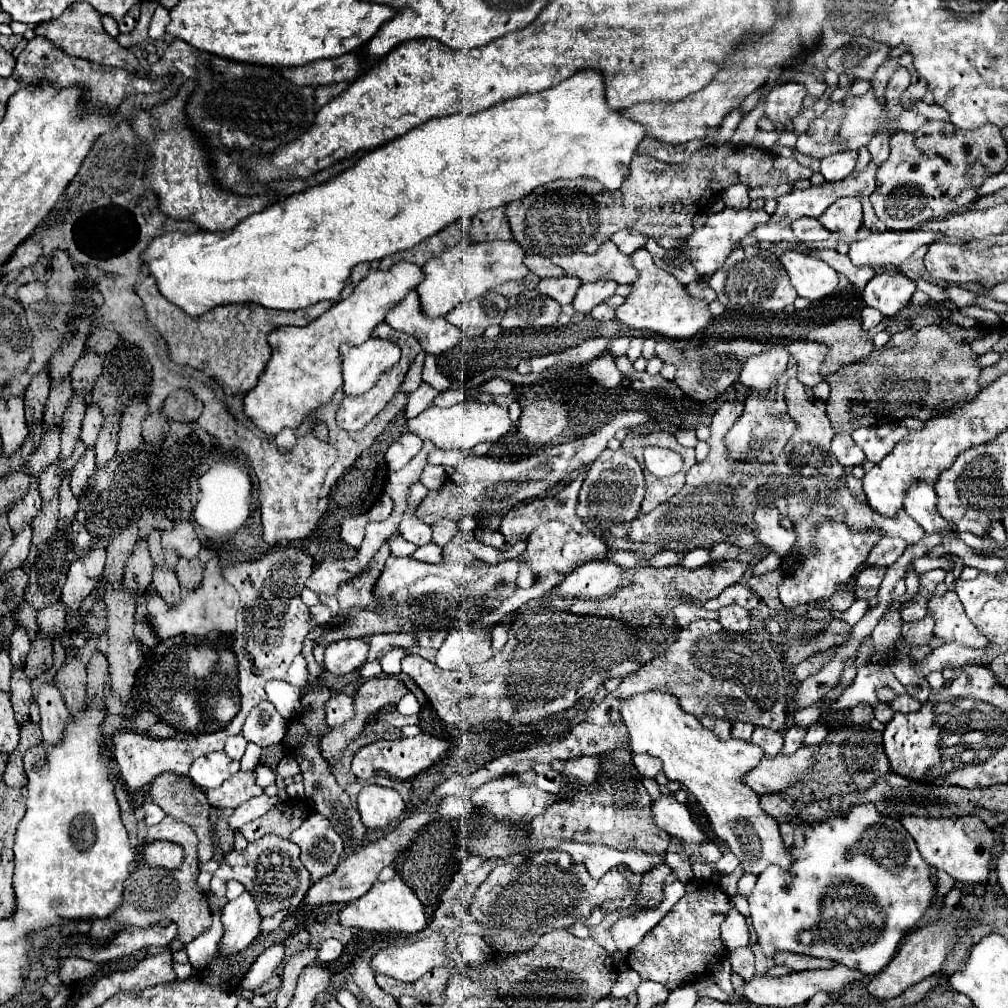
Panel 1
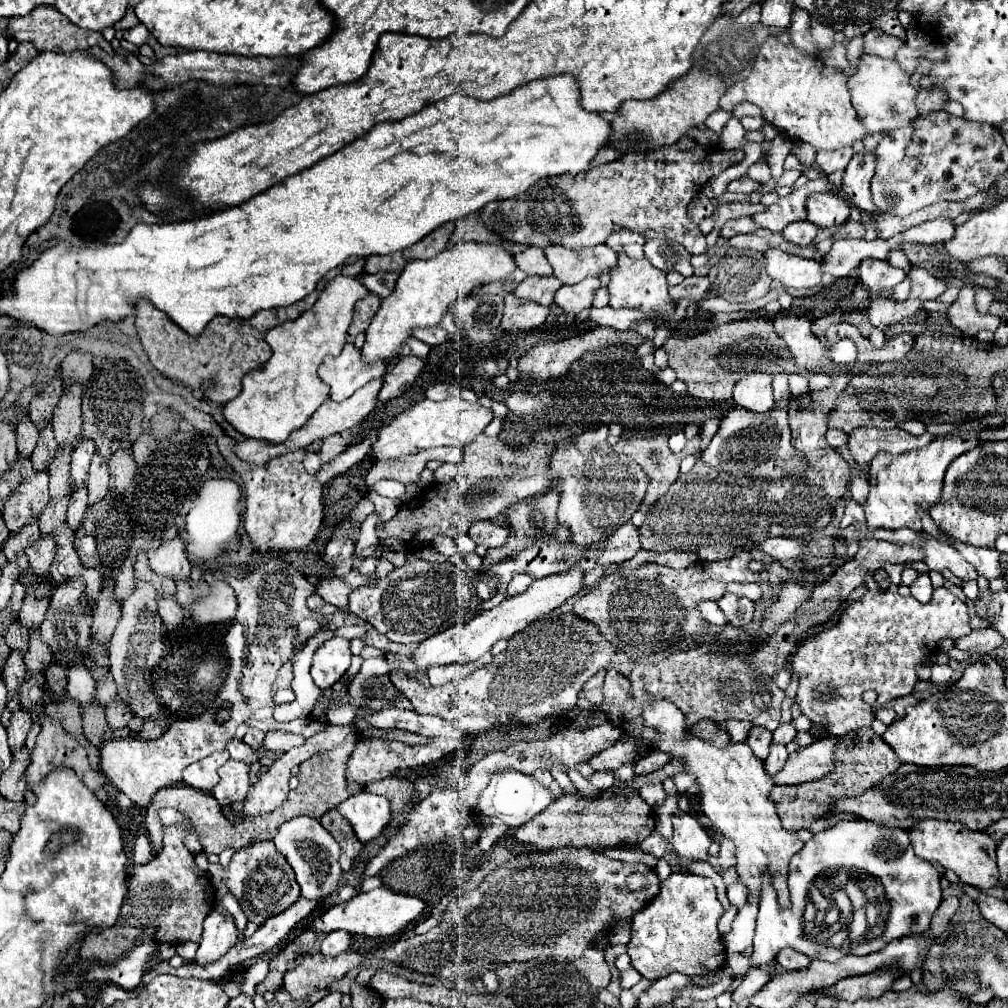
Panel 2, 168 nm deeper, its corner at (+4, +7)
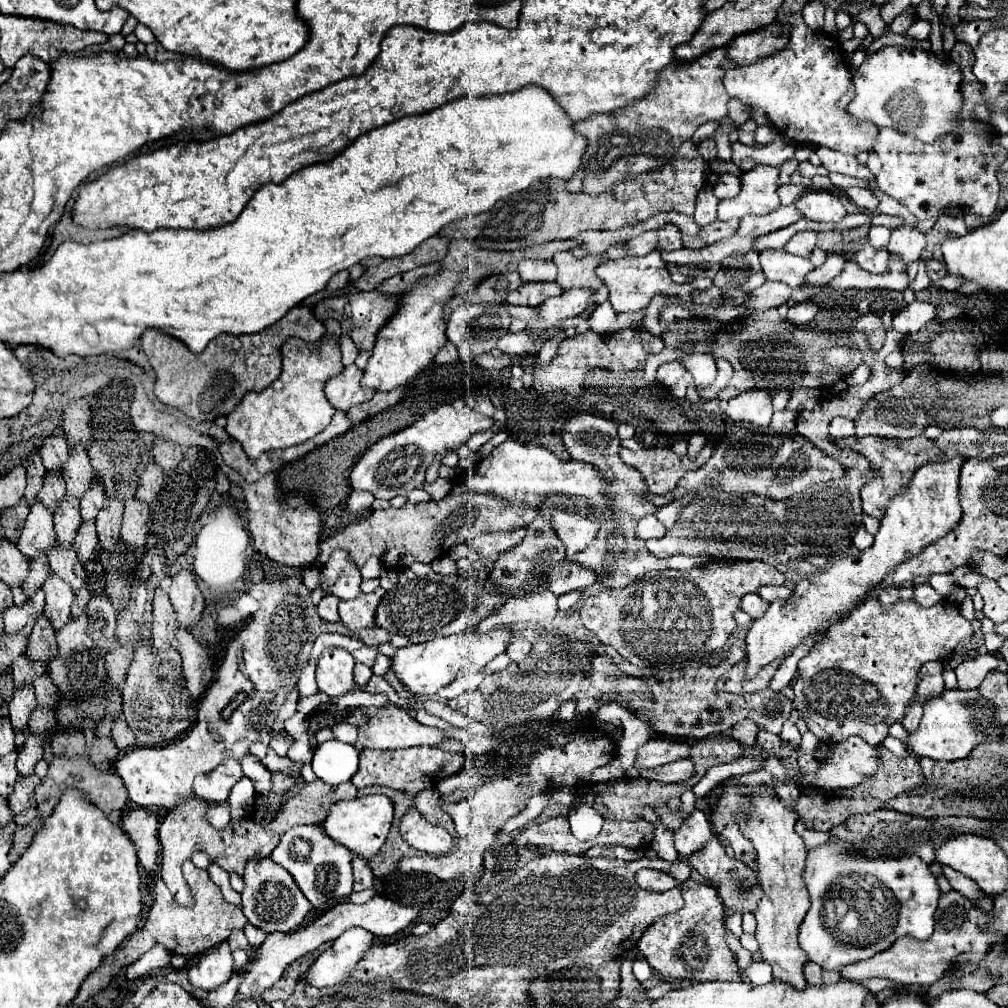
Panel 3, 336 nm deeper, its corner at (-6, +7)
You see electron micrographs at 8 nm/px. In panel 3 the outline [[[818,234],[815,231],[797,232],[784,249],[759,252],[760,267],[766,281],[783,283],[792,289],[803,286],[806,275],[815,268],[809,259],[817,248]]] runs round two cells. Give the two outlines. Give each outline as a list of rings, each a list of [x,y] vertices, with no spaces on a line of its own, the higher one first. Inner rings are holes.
[[[815,231],[797,232],[784,245],[784,249],[786,249],[787,253],[793,254],[793,256],[810,259],[813,250],[817,248],[818,234]]]
[[[766,249],[759,253],[766,281],[783,283],[792,289],[803,286],[806,275],[815,268],[809,258],[793,256],[786,249]]]

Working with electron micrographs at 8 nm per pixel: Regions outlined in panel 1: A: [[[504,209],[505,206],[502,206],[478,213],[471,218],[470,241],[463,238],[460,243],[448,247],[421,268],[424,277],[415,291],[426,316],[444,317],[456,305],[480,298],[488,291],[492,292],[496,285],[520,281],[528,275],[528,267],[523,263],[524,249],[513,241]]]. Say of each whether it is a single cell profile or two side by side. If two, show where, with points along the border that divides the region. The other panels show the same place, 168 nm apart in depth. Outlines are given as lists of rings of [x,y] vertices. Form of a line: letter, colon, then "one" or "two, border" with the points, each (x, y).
A: two, border (512, 240), (491, 240), (470, 241)

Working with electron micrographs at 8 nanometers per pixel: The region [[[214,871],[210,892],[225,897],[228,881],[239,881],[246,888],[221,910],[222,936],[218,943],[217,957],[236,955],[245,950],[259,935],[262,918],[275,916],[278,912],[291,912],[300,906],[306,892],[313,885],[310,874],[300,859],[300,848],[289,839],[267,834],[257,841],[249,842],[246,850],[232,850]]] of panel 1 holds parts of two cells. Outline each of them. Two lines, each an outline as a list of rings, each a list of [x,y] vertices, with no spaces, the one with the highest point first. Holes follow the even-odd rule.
[[[267,834],[257,841],[249,842],[246,850],[232,850],[225,855],[224,861],[219,863],[220,867],[214,871],[210,892],[225,897],[228,881],[239,881],[246,888],[245,891],[255,898],[260,918],[273,917],[278,912],[295,911],[313,885],[300,859],[300,848],[289,839]]]
[[[244,891],[221,910],[222,936],[218,943],[217,957],[236,955],[245,950],[259,935],[260,918],[255,898]]]

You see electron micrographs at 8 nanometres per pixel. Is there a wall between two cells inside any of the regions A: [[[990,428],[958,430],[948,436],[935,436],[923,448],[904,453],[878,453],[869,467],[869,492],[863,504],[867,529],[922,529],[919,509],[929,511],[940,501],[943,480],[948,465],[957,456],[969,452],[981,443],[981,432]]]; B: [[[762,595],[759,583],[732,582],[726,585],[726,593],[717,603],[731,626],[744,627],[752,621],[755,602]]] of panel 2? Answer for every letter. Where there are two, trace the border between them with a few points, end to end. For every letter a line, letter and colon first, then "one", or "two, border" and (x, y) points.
A: one
B: two, border (726, 593), (731, 592), (748, 597), (754, 603)

